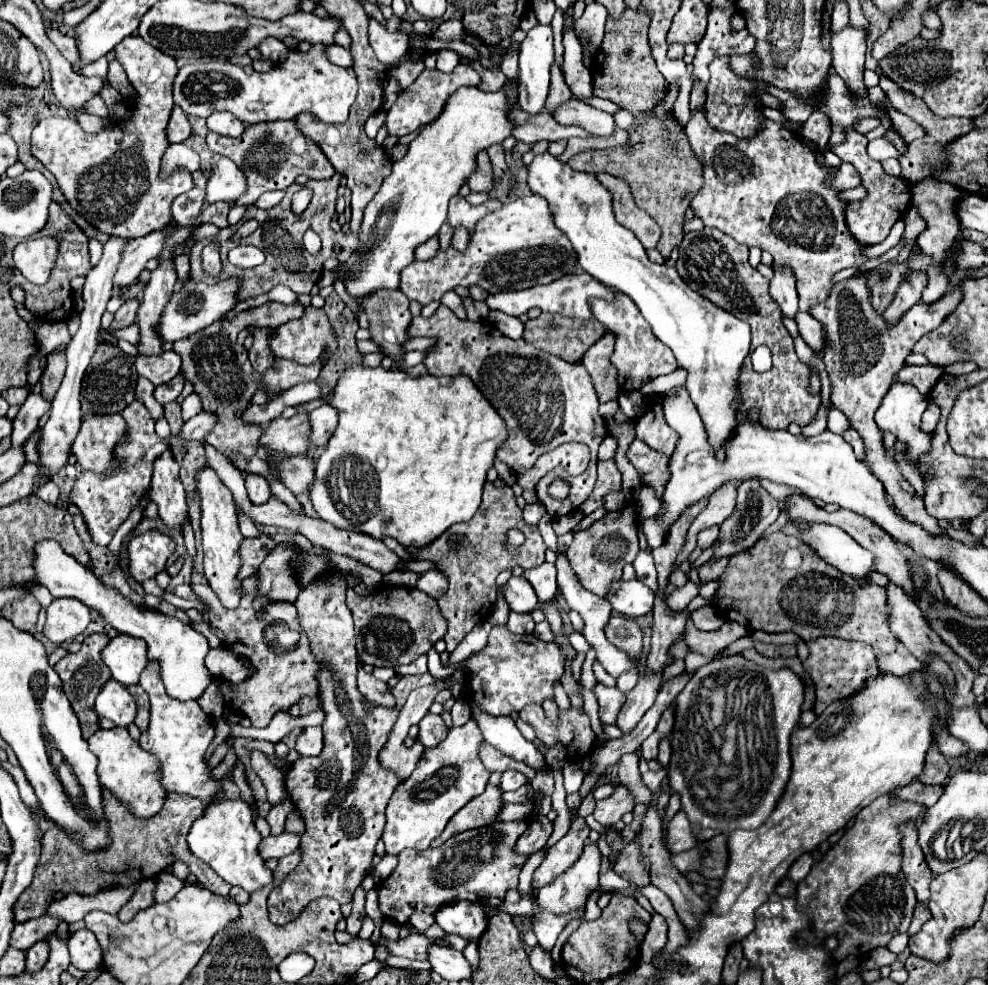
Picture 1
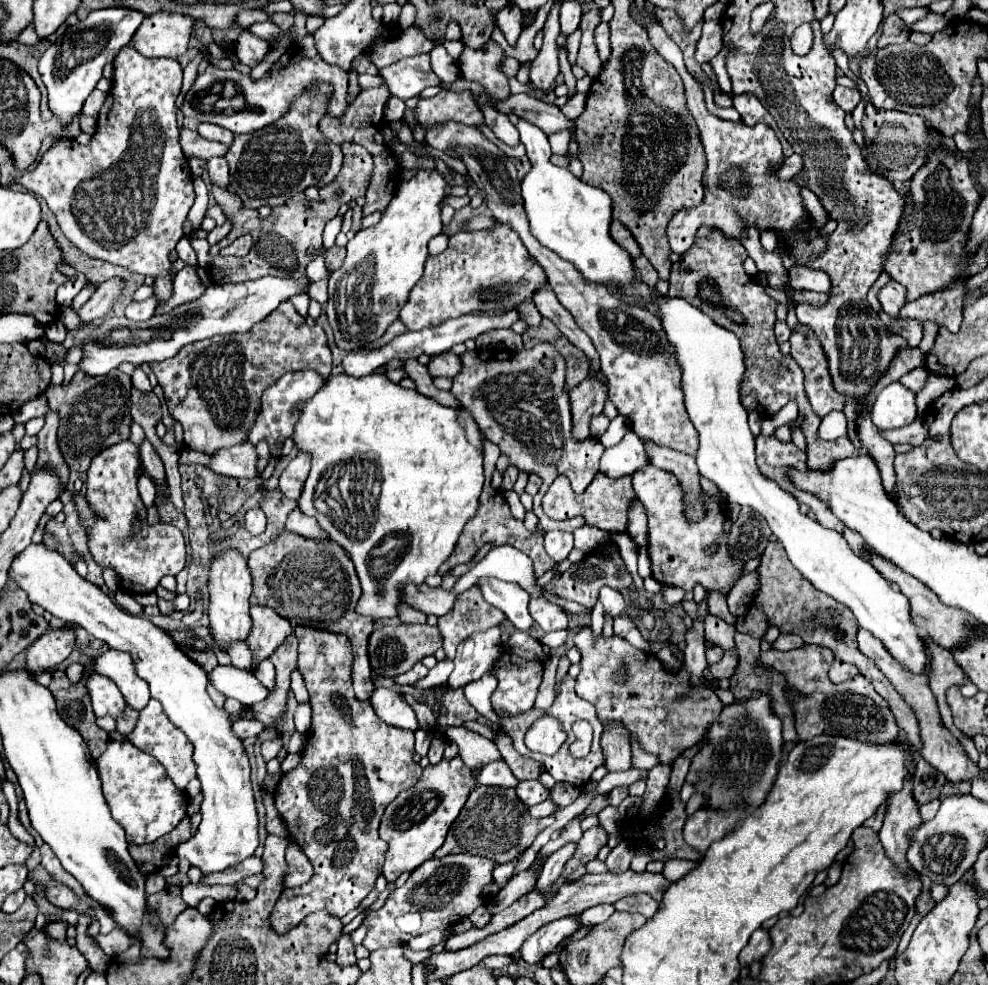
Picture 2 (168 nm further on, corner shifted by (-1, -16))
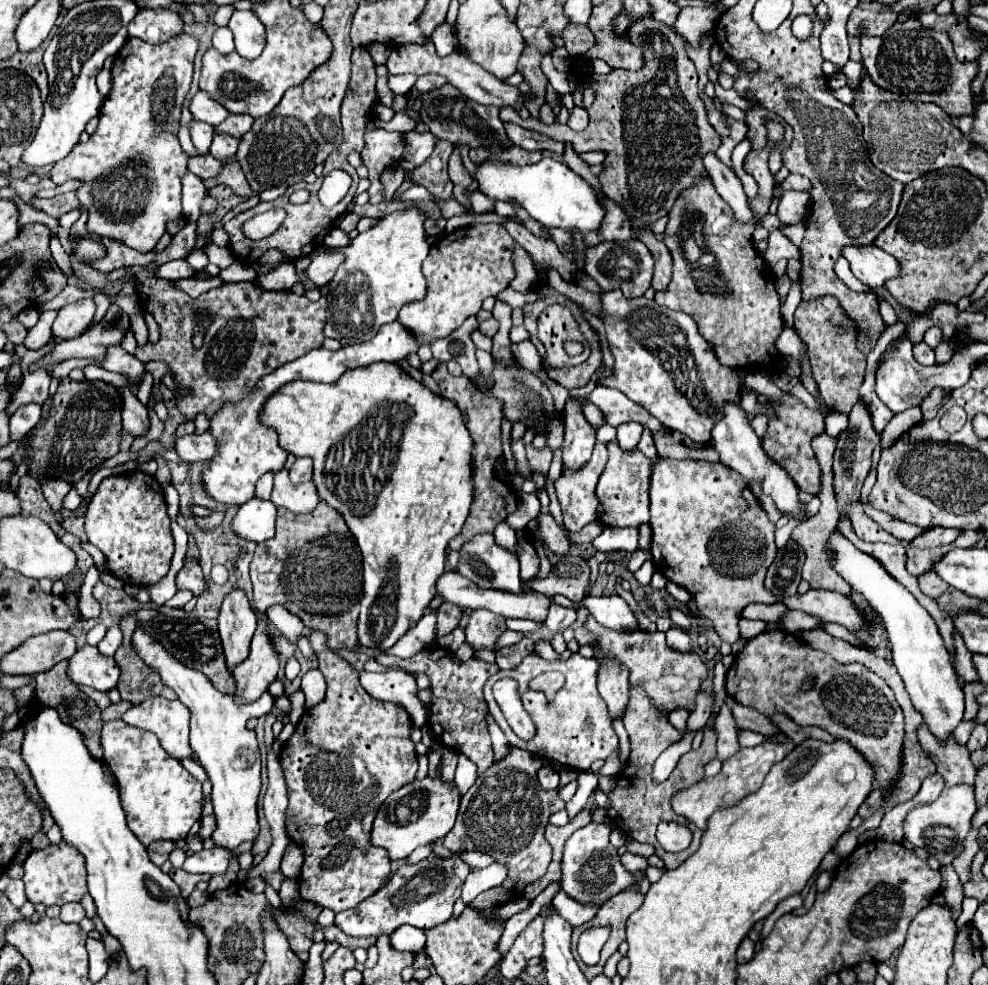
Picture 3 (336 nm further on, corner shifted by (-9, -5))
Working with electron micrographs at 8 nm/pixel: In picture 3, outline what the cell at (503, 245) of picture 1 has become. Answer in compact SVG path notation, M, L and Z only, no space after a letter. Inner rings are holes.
M477 223L443 235L433 243L427 263L423 263L423 273L427 277L425 299L407 303L397 321L411 329L421 345L447 337L467 317L479 313L483 299L497 297L511 285L515 277L513 247L515 241L503 225L497 223Z

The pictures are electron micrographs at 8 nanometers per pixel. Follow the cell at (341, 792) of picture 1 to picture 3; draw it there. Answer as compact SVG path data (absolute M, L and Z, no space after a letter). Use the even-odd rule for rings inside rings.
M309 631L307 639L317 655L319 669L327 679L327 695L317 707L305 711L293 737L285 743L279 755L289 795L285 821L291 841L295 841L305 853L305 863L297 879L301 887L299 895L305 901L339 913L359 905L385 885L391 873L391 861L385 849L373 847L371 843L373 819L379 805L393 791L415 779L419 761L415 743L409 737L411 719L407 711L399 709L399 705L383 703L367 695L367 691L359 685L359 671L327 645L327 637L323 633Z

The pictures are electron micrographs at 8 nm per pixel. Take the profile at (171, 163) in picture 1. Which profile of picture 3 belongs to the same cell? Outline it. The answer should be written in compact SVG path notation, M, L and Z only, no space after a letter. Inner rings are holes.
M205 245L203 251L209 257L209 261L215 263L215 265L219 265L221 269L225 269L225 267L229 267L233 263L233 257L231 257L229 249L211 249L209 245Z

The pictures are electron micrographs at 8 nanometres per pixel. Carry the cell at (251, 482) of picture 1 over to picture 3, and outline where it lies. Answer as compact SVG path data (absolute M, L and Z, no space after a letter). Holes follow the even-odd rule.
M253 497L251 501L243 503L233 519L233 531L247 539L261 543L275 535L275 505L271 501L263 501Z

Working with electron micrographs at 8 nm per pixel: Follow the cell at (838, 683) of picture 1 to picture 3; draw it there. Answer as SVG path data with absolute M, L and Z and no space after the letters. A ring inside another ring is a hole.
M763 631L735 655L735 661L727 671L725 689L735 701L749 705L763 715L779 709L801 727L815 725L833 737L855 743L867 761L879 769L875 779L881 789L891 791L897 785L903 769L903 711L891 687L865 665L841 665L829 653L813 649L793 633ZM809 677L813 677L813 689L803 691L801 685Z

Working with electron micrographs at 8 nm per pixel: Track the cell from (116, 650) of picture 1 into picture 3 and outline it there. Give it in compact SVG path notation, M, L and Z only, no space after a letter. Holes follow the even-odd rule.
M111 627L111 629L107 631L107 635L105 635L105 639L97 645L97 649L99 649L103 655L113 657L113 655L117 653L117 649L121 647L121 643L123 643L123 633L121 633L121 629L119 629L119 627Z

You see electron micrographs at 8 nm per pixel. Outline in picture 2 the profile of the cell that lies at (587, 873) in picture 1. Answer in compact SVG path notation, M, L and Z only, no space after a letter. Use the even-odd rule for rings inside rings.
M575 916L545 924L535 934L531 934L527 938L527 942L523 942L523 948L519 948L517 956L523 958L523 962L527 962L527 964L539 964L541 958L547 952L551 952L565 936L573 934L577 930L577 926L579 926L579 922L575 920Z

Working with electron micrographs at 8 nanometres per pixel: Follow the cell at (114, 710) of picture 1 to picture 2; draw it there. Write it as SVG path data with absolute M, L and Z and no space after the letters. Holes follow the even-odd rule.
M91 672L85 686L87 686L87 692L91 696L93 710L95 710L97 718L107 716L107 714L117 718L123 712L125 698L113 680L109 680L107 676L99 676L97 672Z

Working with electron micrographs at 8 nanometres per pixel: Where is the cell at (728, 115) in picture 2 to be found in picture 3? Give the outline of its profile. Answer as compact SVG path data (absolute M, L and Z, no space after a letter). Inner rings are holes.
M683 7L675 19L675 29L685 41L693 47L701 47L701 37L707 31L715 29L715 21L719 19L719 11L703 9L703 7Z

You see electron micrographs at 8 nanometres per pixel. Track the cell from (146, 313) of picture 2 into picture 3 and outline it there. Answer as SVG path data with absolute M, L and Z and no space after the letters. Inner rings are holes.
M211 277L207 281L199 281L199 279L175 279L175 281L171 281L171 285L175 285L175 289L181 289L181 291L185 291L191 297L197 297L203 291L221 285L221 279L219 277Z

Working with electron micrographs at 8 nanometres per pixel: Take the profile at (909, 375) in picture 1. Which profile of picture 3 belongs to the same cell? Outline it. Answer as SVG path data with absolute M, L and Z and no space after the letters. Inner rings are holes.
M919 343L913 347L913 355L915 355L915 361L919 361L921 365L935 365L935 353L929 345L925 343Z

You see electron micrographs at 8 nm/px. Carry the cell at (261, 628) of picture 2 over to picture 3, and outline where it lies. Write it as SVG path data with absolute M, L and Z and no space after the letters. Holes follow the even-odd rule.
M263 615L259 619L257 631L251 641L251 651L245 661L235 665L233 675L237 683L237 699L253 701L259 699L267 685L277 677L279 653L273 647L273 637L269 635L269 623Z

